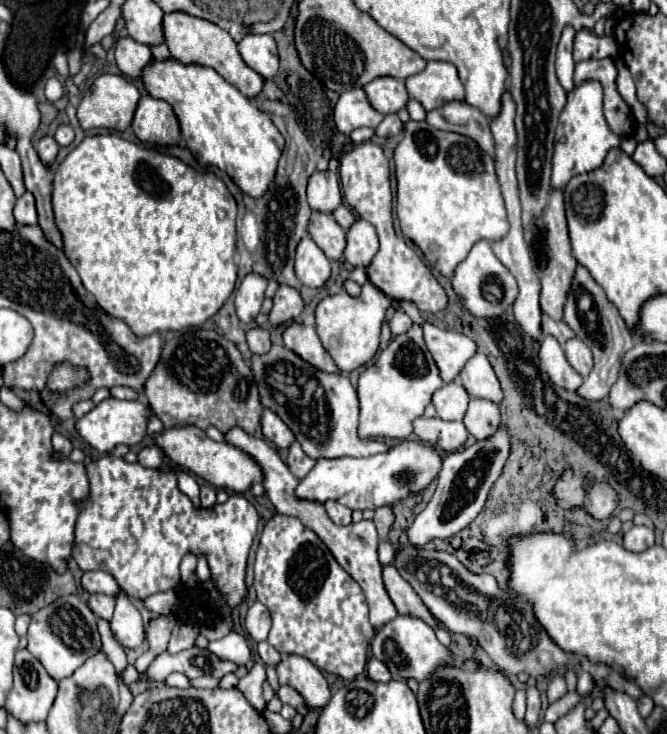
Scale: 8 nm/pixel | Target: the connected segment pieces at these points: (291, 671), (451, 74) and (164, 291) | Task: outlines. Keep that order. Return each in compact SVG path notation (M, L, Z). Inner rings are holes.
M289 654L277 666L279 684L293 686L309 708L323 708L329 702L329 686L319 668L303 656Z
M431 60L427 68L405 80L409 98L417 100L427 112L445 106L447 102L465 102L465 88L457 76L457 68L449 62Z
M103 134L103 136L87 136L77 148L73 148L67 158L57 166L55 178L53 178L53 210L55 210L55 222L63 236L65 244L65 256L79 272L83 286L95 296L97 304L113 318L121 318L133 334L139 338L145 338L155 332L165 330L181 330L189 326L199 326L205 320L209 320L213 314L219 312L219 308L225 304L225 300L231 296L235 282L237 282L237 264L235 264L235 218L237 218L237 204L233 196L229 194L227 186L221 178L217 178L213 172L197 172L195 168L183 164L179 158L165 154L153 146L141 146L135 142L129 142L117 134Z

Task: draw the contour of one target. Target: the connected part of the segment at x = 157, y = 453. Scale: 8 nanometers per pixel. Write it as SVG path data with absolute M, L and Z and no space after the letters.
M157 444L143 448L137 456L139 456L139 464L141 464L141 466L145 466L145 468L161 466L161 464L163 464L163 458L165 458L163 450L161 450Z

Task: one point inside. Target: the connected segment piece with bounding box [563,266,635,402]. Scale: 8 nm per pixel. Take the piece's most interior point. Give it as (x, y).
(594, 319)

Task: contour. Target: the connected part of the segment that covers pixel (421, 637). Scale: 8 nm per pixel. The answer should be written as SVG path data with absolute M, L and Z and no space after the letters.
M397 616L391 622L387 622L375 634L371 650L373 650L373 656L389 668L395 680L413 678L417 682L423 682L425 678L429 678L429 674L433 674L433 670L437 670L437 666L453 664L451 650L435 638L435 630L427 626L423 620L411 618L411 616Z

